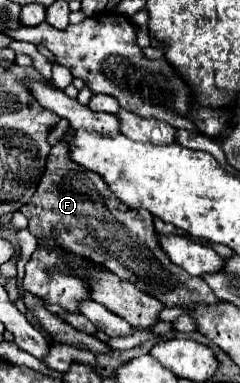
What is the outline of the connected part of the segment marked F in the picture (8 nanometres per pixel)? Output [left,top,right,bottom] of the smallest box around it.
[20,142,220,306]

